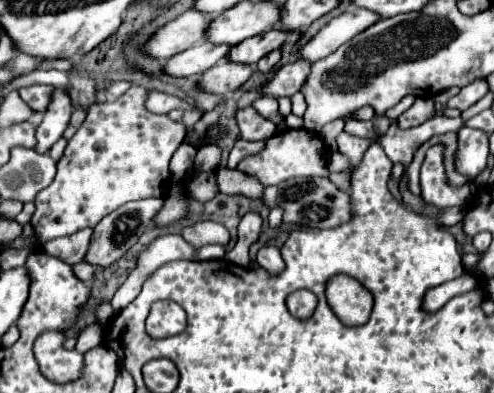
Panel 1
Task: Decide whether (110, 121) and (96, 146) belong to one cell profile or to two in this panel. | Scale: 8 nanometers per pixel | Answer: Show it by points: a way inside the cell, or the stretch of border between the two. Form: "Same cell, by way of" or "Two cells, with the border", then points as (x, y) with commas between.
Same cell, by way of (99, 131)

